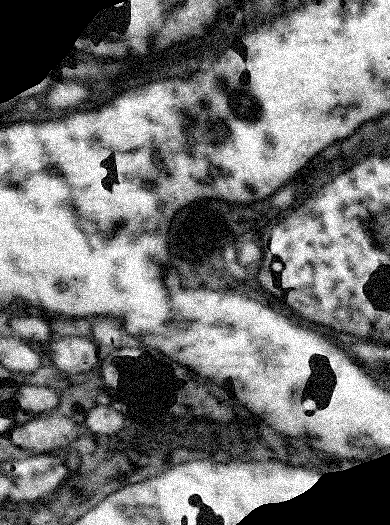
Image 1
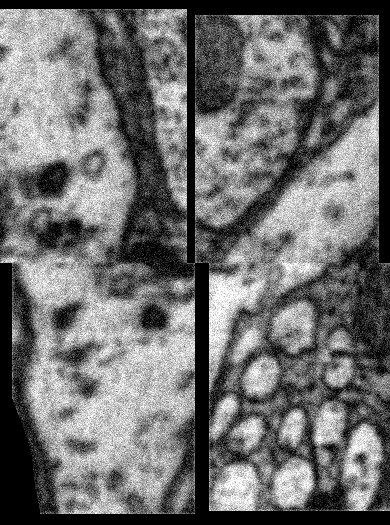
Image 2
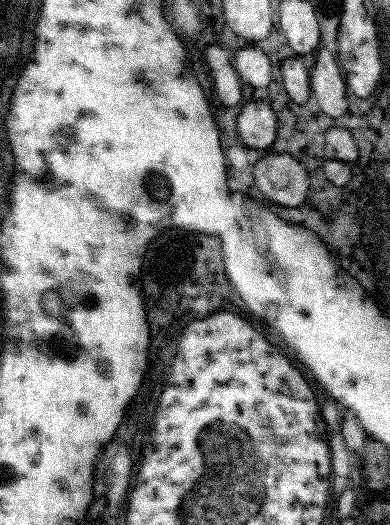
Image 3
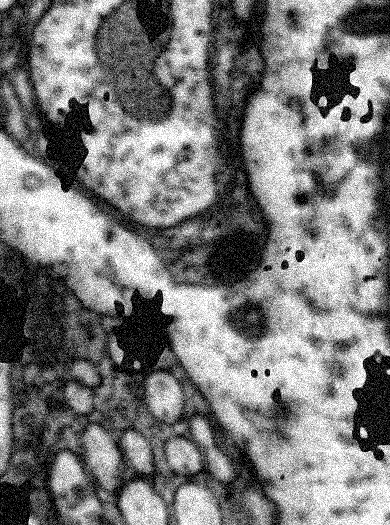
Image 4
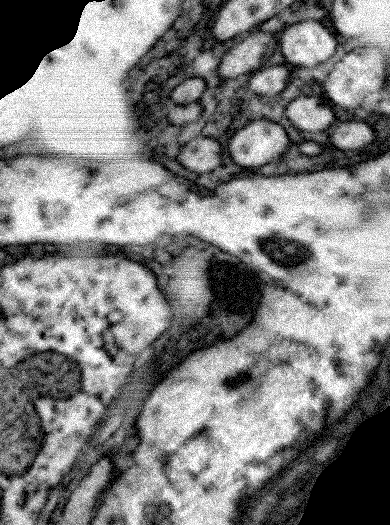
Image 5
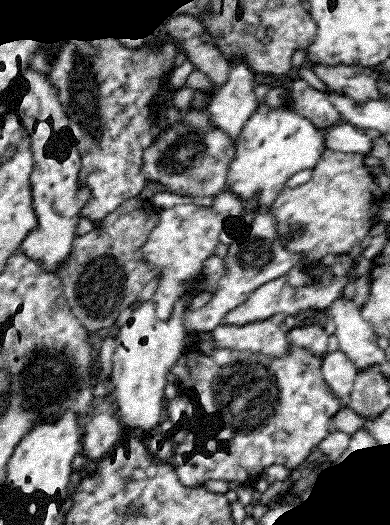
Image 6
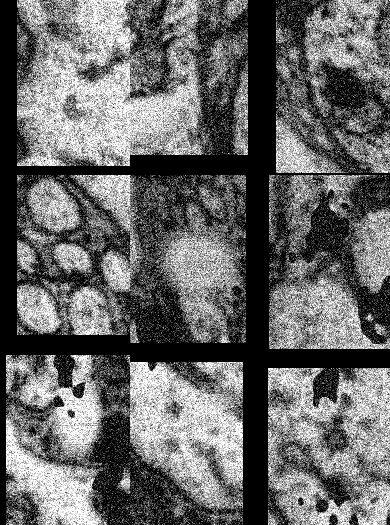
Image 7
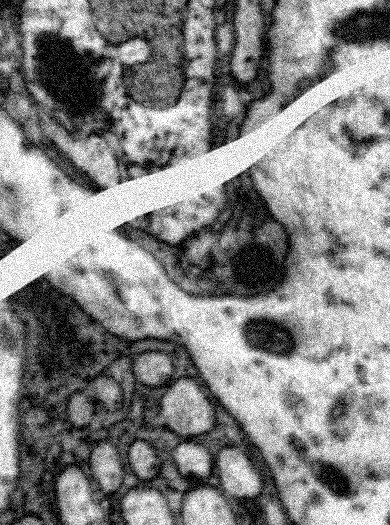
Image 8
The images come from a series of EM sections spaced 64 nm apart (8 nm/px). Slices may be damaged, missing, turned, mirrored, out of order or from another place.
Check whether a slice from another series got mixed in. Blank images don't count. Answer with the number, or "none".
6

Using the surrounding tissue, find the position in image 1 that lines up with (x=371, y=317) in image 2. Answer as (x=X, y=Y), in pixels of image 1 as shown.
(x=167, y=429)

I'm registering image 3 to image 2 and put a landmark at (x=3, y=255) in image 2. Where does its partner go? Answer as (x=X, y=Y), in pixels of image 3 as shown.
(x=12, y=267)

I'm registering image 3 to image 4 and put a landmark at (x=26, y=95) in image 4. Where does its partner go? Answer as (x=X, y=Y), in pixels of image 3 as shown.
(x=338, y=463)

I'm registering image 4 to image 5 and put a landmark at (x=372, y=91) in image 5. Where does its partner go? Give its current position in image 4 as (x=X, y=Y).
(x=216, y=516)

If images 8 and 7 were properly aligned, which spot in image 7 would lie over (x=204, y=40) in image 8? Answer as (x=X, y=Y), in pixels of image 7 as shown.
(x=192, y=5)

